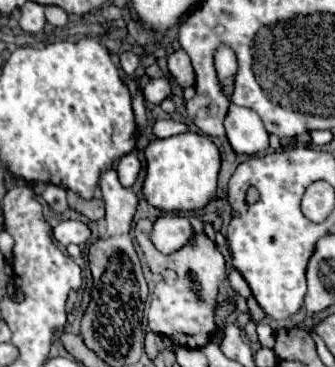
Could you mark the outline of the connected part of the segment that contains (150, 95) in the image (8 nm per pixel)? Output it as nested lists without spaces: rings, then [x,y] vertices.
[[[162,76],[162,78],[152,78],[148,80],[148,84],[144,86],[144,98],[152,104],[160,104],[164,98],[168,98],[172,94],[172,86],[170,86],[170,78]]]

